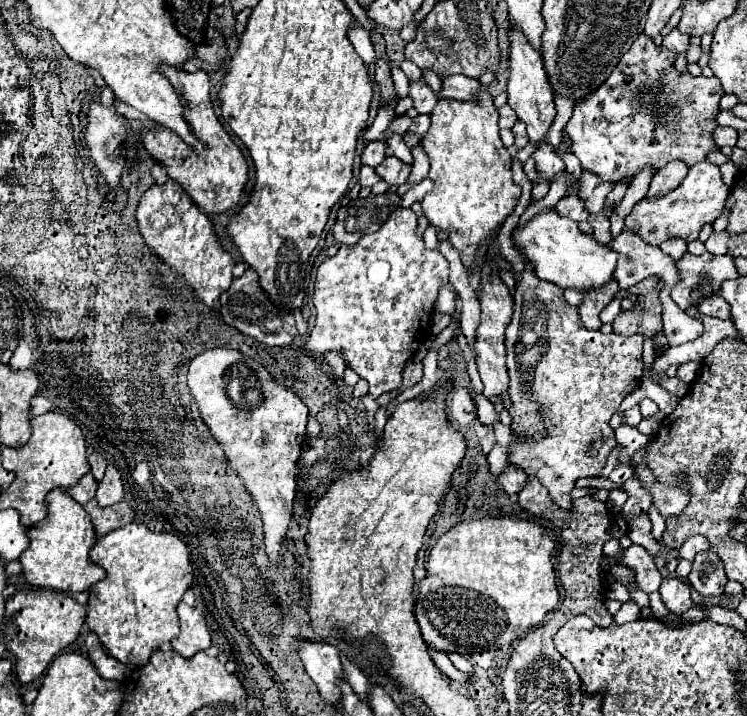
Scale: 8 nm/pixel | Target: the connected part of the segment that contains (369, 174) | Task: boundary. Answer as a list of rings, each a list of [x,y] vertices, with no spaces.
[[[362,165],[358,183],[360,183],[362,187],[372,187],[372,185],[374,185],[374,183],[378,183],[378,181],[380,181],[380,177],[376,177],[376,171],[374,171],[372,167],[368,167],[368,165]]]

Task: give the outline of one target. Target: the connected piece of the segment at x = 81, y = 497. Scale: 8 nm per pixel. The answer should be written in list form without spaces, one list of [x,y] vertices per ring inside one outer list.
[[[86,473],[72,489],[66,489],[66,493],[80,505],[86,505],[90,499],[94,499],[94,493],[96,493],[96,481],[92,477],[92,473]]]

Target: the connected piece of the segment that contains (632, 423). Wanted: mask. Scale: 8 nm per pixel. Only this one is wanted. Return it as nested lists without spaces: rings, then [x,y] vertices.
[[[635,405],[632,408],[628,409],[623,413],[624,415],[624,425],[628,425],[630,427],[636,427],[640,421],[642,421],[642,415],[640,415],[640,407],[639,405]]]

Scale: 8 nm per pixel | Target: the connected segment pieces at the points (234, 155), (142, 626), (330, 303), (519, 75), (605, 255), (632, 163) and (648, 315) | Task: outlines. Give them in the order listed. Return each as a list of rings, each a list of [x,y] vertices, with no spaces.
[[[164,65],[164,67],[160,67],[160,71],[164,73],[164,77],[168,77],[174,91],[176,91],[176,85],[180,85],[178,93],[186,101],[184,119],[190,125],[192,135],[204,145],[204,151],[196,153],[196,149],[192,149],[182,139],[174,137],[172,131],[166,131],[160,125],[154,125],[154,127],[142,131],[142,137],[140,137],[142,147],[146,149],[146,153],[152,159],[156,159],[160,165],[166,167],[168,177],[174,179],[176,183],[180,183],[184,187],[184,191],[188,193],[188,197],[206,215],[232,209],[234,205],[238,205],[238,201],[244,193],[244,185],[246,185],[246,177],[248,177],[248,163],[214,115],[214,109],[210,103],[208,75],[204,71],[186,73],[184,69],[176,69],[172,65]]]
[[[130,523],[98,539],[90,549],[90,561],[106,571],[106,577],[90,587],[86,625],[98,635],[106,653],[120,663],[142,667],[150,653],[180,633],[176,605],[192,583],[192,567],[186,545],[170,533],[154,533]]]
[[[398,207],[378,231],[364,235],[354,245],[342,245],[334,257],[318,267],[314,285],[314,307],[318,315],[316,327],[308,339],[308,351],[340,351],[348,367],[370,383],[372,397],[400,389],[402,369],[420,349],[424,331],[430,329],[430,317],[438,293],[448,283],[448,261],[436,249],[426,249],[422,237],[416,235],[416,227],[418,219],[412,209]]]
[[[510,23],[508,39],[510,39],[510,59],[508,59],[510,77],[508,77],[508,89],[506,89],[508,105],[516,111],[518,119],[526,123],[530,141],[542,141],[556,115],[554,93],[552,93],[552,87],[548,85],[548,77],[540,63],[540,53],[528,43],[524,33],[514,23]]]
[[[544,209],[524,225],[518,225],[512,233],[512,241],[524,253],[526,261],[540,279],[562,289],[576,287],[586,291],[606,285],[612,279],[612,269],[616,267],[616,253],[612,253],[610,247],[604,247],[592,237],[580,233],[572,219],[560,217],[554,209]]]
[[[640,33],[634,45],[618,61],[608,81],[596,89],[596,93],[580,101],[580,105],[576,105],[574,115],[568,119],[566,133],[572,139],[572,153],[580,159],[584,171],[598,175],[602,183],[630,185],[646,165],[660,171],[668,161],[680,159],[692,167],[698,161],[704,161],[708,153],[716,151],[712,131],[718,127],[716,115],[720,113],[718,103],[724,95],[722,85],[716,77],[694,77],[688,71],[678,73],[674,61],[676,55],[672,51],[656,47],[648,35]]]
[[[658,277],[656,287],[650,293],[640,293],[632,309],[620,311],[612,323],[612,331],[618,335],[642,335],[654,337],[662,333],[662,303],[660,303],[662,279]]]

